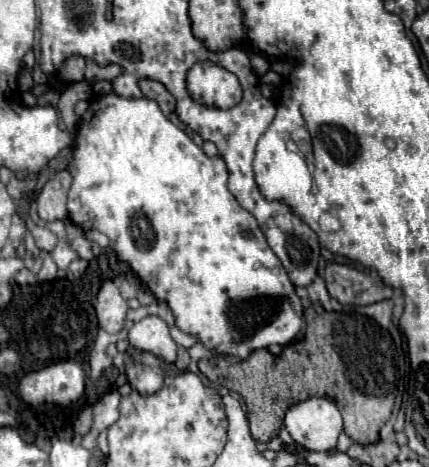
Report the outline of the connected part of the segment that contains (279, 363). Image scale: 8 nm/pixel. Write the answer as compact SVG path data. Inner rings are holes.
M318 302L313 305L313 309L306 309L304 317L307 328L304 335L300 340L288 344L280 358L274 358L266 350L256 350L246 360L236 360L234 364L224 362L224 356L220 360L214 360L220 362L220 378L214 382L242 396L248 408L250 432L256 442L268 442L276 438L282 428L286 410L296 402L312 396L328 396L338 400L338 408L344 418L344 432L354 442L378 442L378 432L390 418L396 396L392 372L392 338L368 316L356 312L340 312L335 319L333 315L334 313L324 311L322 316ZM352 388L360 396L354 400L354 404L352 396L346 396L352 394Z

